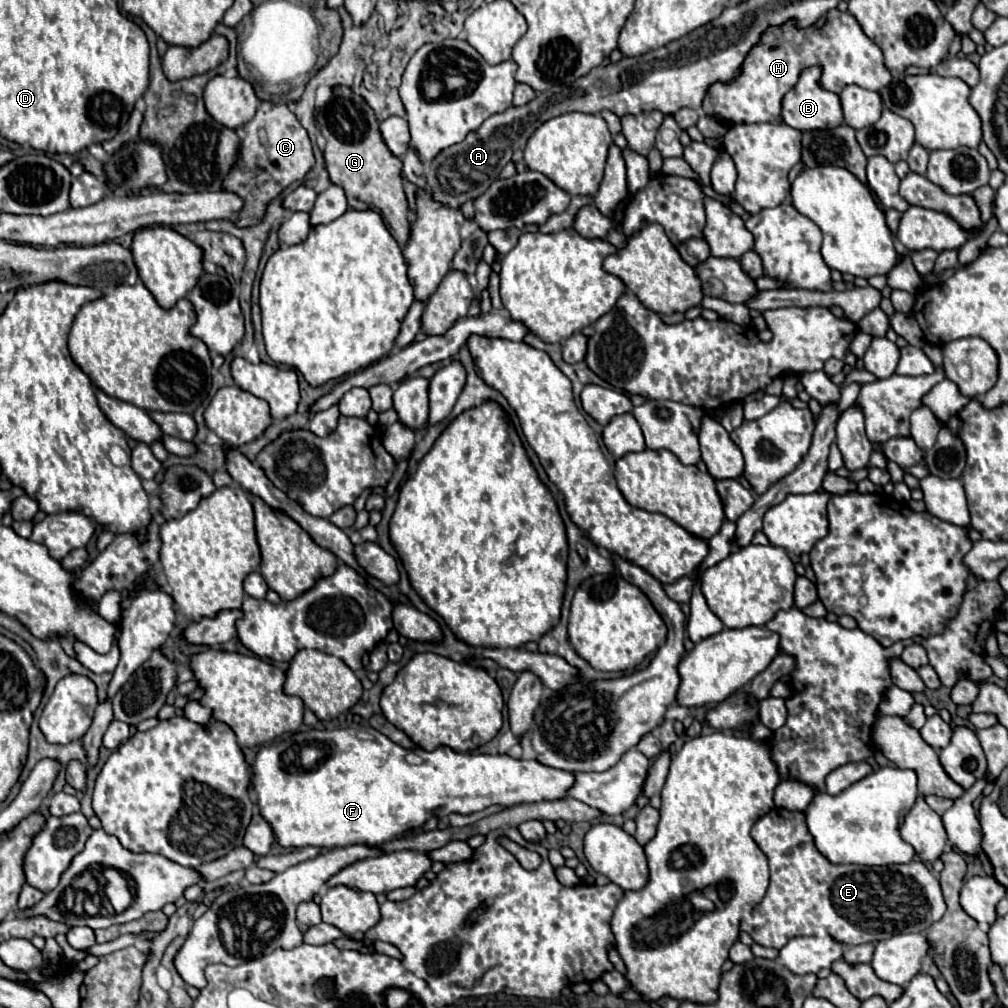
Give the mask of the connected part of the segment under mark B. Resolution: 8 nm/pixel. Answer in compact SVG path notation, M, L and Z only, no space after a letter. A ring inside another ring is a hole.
M805 69L799 77L799 83L783 97L783 123L797 131L813 131L813 129L835 129L843 125L843 111L839 97L835 93L829 93L819 87L819 69Z

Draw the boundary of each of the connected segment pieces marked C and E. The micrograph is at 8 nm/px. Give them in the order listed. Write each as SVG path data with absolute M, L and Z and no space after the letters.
M263 101L245 129L247 135L239 147L239 165L233 173L229 173L229 177L225 177L223 189L233 191L245 199L245 207L237 215L237 225L255 225L263 217L265 205L287 185L303 179L305 173L315 165L315 157L307 131L285 103Z
M771 809L751 829L751 837L763 849L769 859L771 883L763 901L753 909L751 917L741 921L741 929L763 947L781 949L793 937L815 937L829 933L845 945L877 943L899 933L925 933L945 913L945 901L941 895L939 879L921 863L911 861L907 865L891 867L863 867L863 865L833 865L817 853L813 839L805 833L805 815L801 811Z

